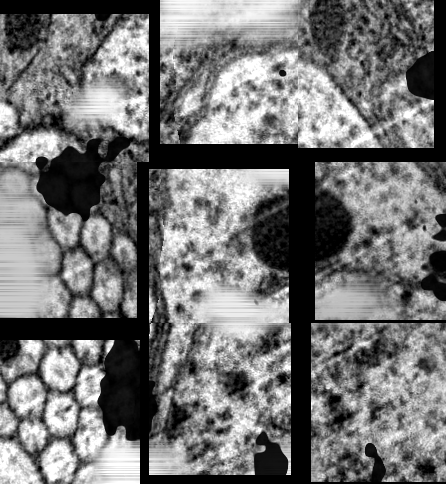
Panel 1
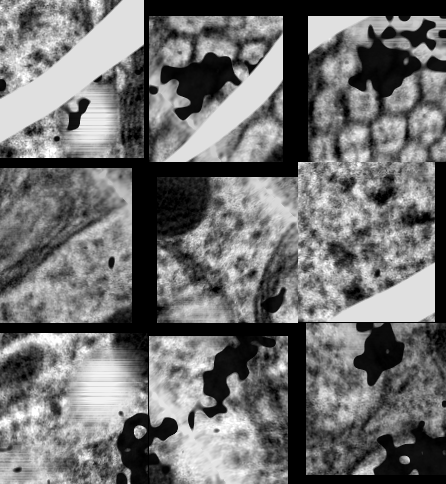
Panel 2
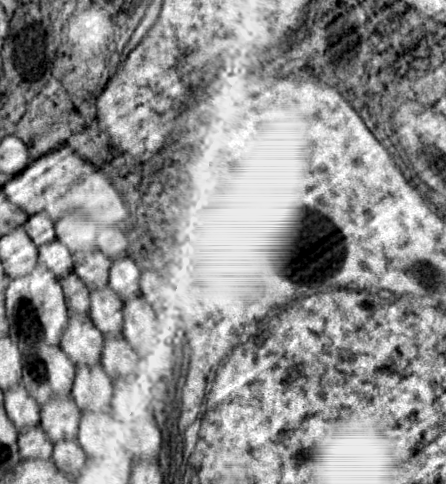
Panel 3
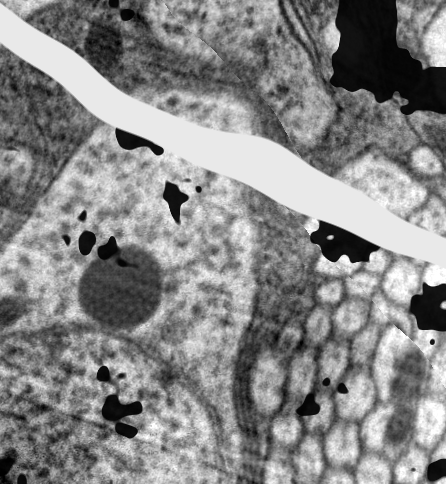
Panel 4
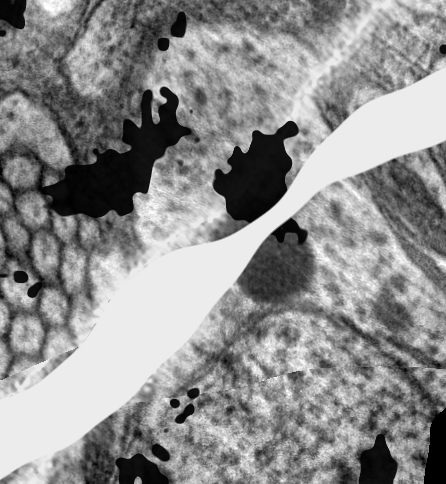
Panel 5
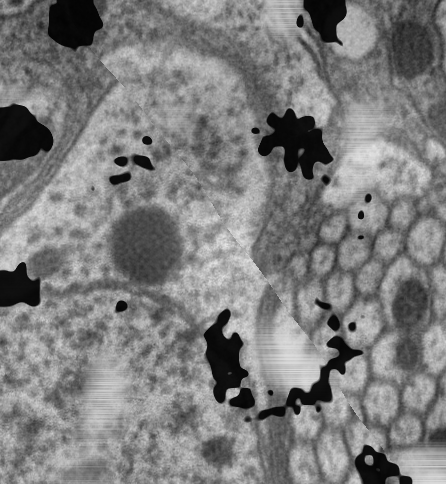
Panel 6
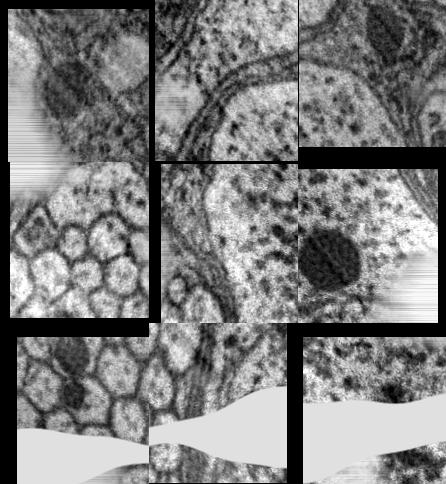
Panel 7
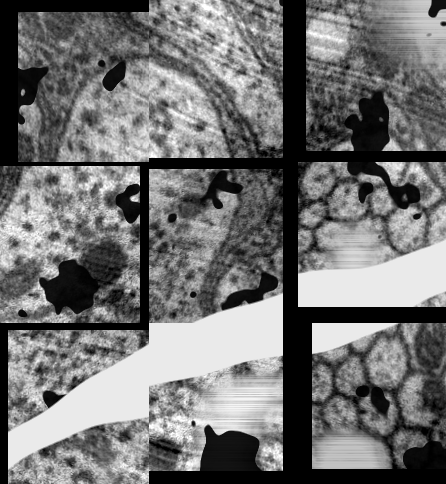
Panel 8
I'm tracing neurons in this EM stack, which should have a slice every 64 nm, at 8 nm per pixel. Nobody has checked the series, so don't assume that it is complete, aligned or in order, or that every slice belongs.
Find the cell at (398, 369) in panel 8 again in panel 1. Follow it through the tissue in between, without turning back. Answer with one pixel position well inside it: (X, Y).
(51, 300)

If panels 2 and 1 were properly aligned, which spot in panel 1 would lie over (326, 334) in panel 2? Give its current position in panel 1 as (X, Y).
(141, 48)

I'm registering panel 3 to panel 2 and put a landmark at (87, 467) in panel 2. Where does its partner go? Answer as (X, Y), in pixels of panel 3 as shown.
(361, 374)

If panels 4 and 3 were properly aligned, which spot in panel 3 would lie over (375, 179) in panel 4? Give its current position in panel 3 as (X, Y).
(59, 174)

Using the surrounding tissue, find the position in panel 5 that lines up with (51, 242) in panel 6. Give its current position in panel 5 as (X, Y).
(381, 288)

